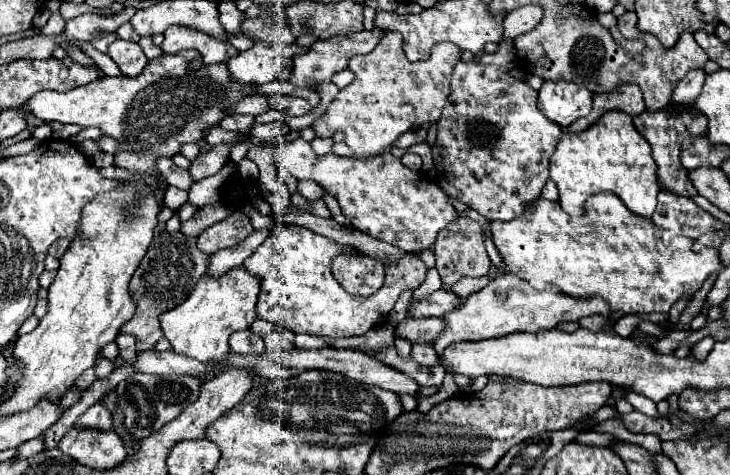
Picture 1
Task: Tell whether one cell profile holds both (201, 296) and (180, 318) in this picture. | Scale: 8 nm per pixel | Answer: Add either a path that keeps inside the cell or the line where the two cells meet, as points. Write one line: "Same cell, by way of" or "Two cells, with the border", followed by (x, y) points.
Same cell, by way of (185, 311)

